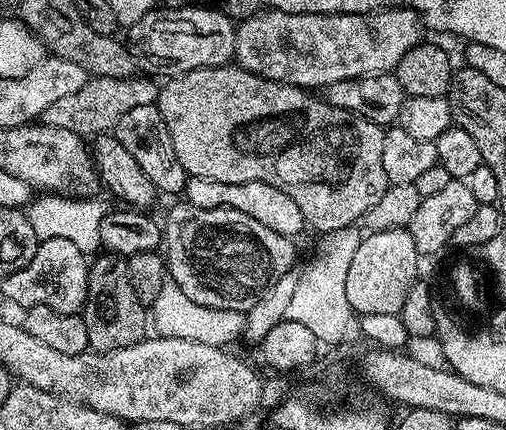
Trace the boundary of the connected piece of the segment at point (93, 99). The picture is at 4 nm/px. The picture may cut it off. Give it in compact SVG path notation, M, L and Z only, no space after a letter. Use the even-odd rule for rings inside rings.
M90 77L76 93L68 93L61 101L56 101L44 109L40 122L52 129L68 129L68 133L76 133L83 137L93 137L113 132L118 126L120 117L128 113L128 109L136 109L136 105L155 105L158 102L159 84L150 77Z

